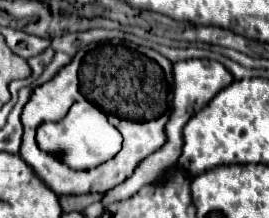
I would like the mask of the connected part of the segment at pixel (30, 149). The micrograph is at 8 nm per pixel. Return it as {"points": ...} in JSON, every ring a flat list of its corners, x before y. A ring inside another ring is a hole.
{"points":[[101,42,85,46,73,56,73,60,67,66,59,70,55,78,33,90,29,102,21,112,25,134,19,156,37,174,37,178,43,180,57,196,77,196,87,192,105,194,113,186,127,180,143,158,147,158,165,144,165,124,169,120,173,100,171,88,171,80,165,76,163,68,155,60,143,56,139,50,133,50,127,44],[79,100,87,100,93,106,99,106,99,110,107,114,109,122,123,134,121,152,117,152,111,160,93,170,71,170,59,160,55,160,55,156,39,150,35,142,35,130,39,124,59,122,61,116,69,112,73,102]]}

